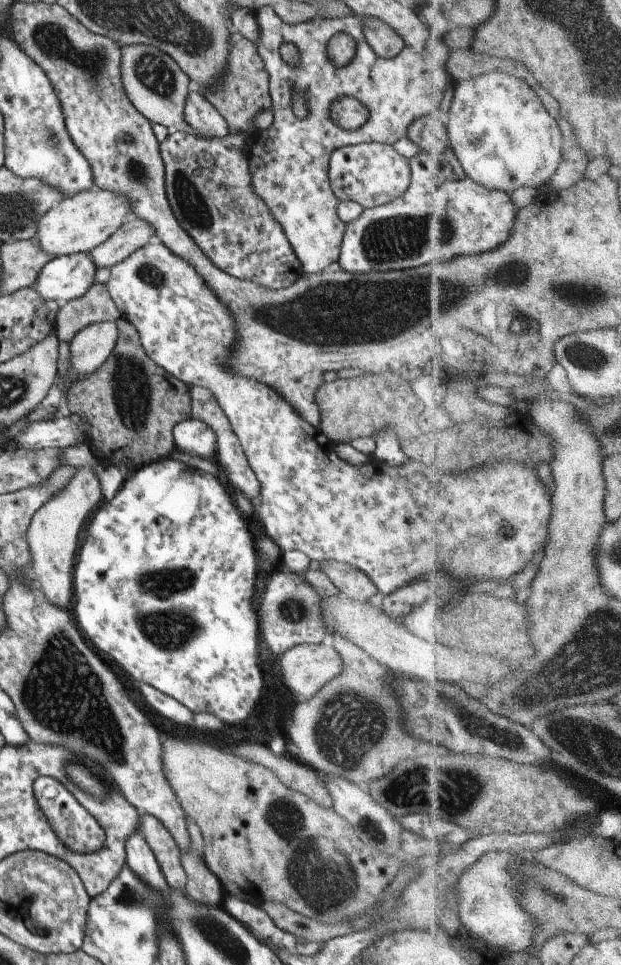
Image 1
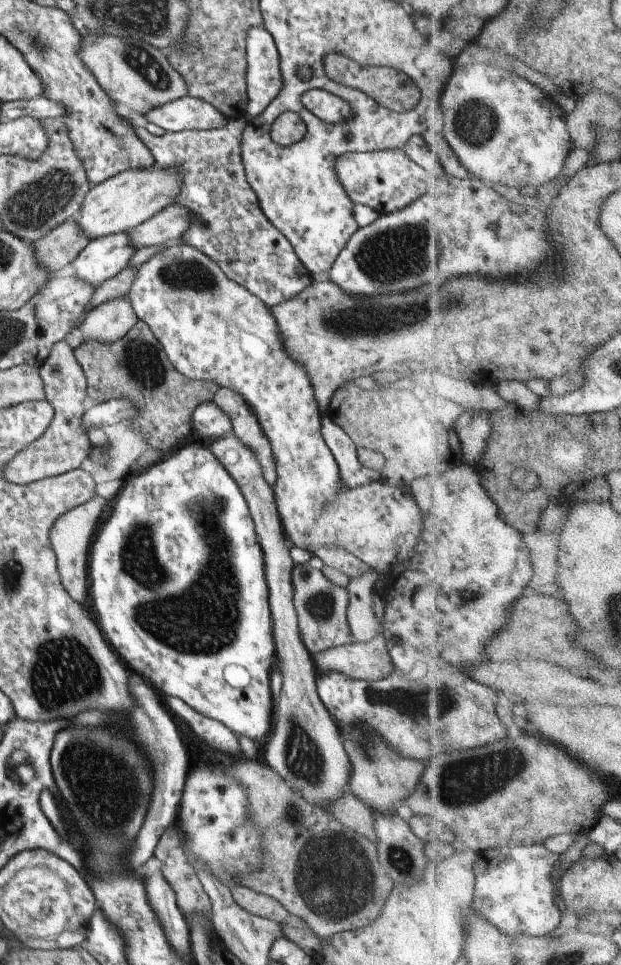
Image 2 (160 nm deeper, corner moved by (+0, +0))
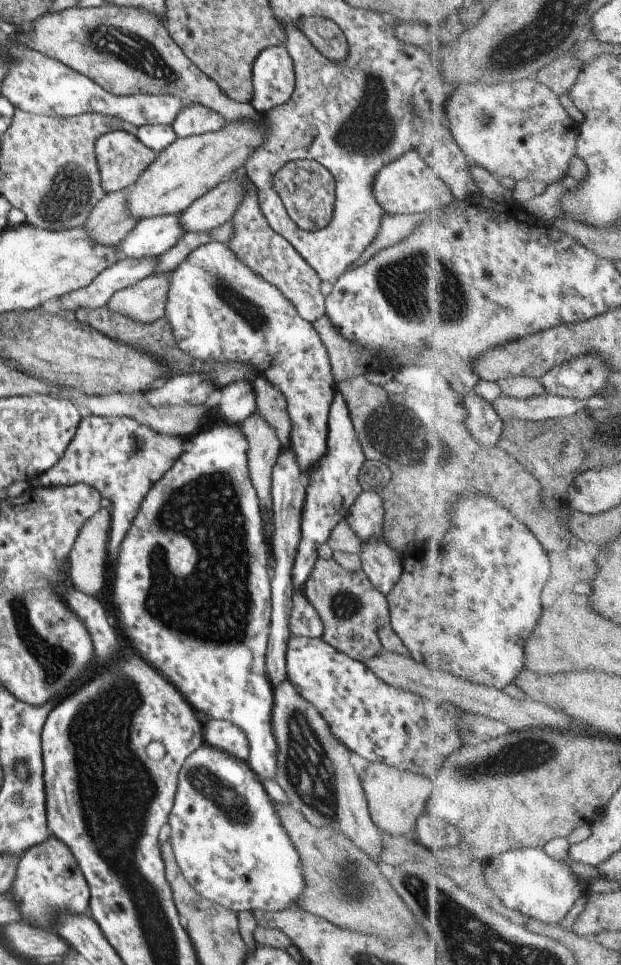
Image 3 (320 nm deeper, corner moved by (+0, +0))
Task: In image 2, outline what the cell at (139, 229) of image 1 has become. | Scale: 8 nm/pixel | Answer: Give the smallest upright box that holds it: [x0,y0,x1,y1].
[130,203,191,250]

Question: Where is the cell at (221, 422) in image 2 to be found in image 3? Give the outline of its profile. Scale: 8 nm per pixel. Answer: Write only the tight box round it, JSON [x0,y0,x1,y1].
[217,379,256,425]

